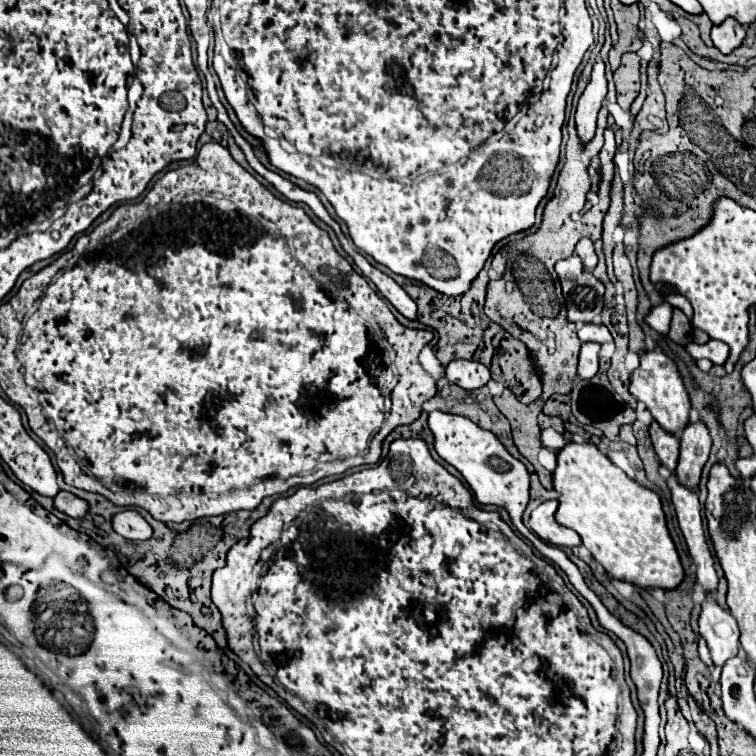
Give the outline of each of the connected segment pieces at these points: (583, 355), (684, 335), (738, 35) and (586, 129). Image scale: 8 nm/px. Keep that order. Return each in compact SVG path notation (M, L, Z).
M584 342L580 348L580 362L578 362L578 378L590 378L598 372L598 350L596 342Z
M674 308L668 336L670 336L670 340L674 340L676 344L688 344L688 342L692 342L692 326L690 326L688 318L684 316L684 312L678 310L678 308Z
M726 20L726 24L722 24L722 28L712 28L714 46L722 54L730 54L736 48L740 48L744 36L746 36L746 30L740 24L734 24L734 20Z
M598 56L592 70L592 80L588 82L584 94L578 100L576 108L576 130L582 144L588 144L594 138L596 116L600 112L602 100L606 96L606 78L604 78L604 62Z

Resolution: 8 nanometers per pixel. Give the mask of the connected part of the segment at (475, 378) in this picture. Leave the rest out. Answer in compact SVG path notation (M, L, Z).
M452 360L446 366L446 378L466 390L476 390L490 380L490 370L474 360Z

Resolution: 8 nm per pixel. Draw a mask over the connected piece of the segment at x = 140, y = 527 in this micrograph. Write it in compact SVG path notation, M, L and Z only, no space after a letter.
M122 510L114 514L112 528L128 540L148 540L152 536L152 526L136 510Z

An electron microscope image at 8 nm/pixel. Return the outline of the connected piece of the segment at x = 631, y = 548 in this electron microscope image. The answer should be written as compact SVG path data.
M570 442L558 452L554 490L560 494L558 496L560 506L556 510L558 524L576 530L582 538L582 544L590 550L594 560L602 564L604 570L614 580L624 580L636 584L638 588L662 588L662 590L674 590L684 580L684 568L678 550L670 538L660 496L654 490L644 488L632 478L628 478L594 444Z

